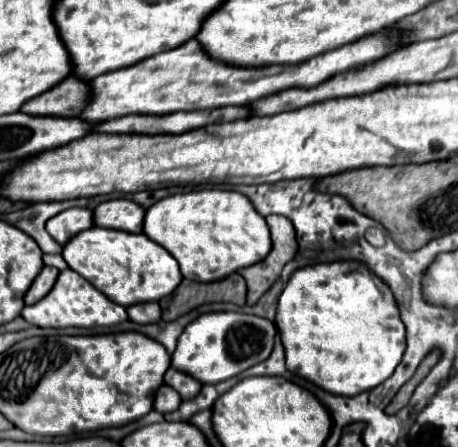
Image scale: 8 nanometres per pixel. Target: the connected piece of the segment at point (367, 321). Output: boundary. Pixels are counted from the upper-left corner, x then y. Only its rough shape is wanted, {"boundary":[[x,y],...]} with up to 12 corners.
{"boundary":[[358,260],[298,268],[274,322],[286,368],[340,396],[406,348]]}

